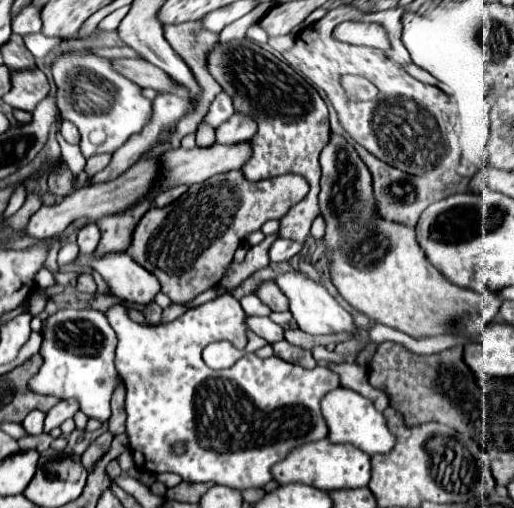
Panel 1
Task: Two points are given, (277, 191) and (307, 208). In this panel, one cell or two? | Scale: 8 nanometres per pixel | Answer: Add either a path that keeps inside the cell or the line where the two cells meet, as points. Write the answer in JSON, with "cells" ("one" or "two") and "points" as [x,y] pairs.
{"cells":"two","points":[[309,187],[309,193],[305,198],[298,204],[291,206],[289,211],[286,211],[286,214],[282,215],[282,217]]}

